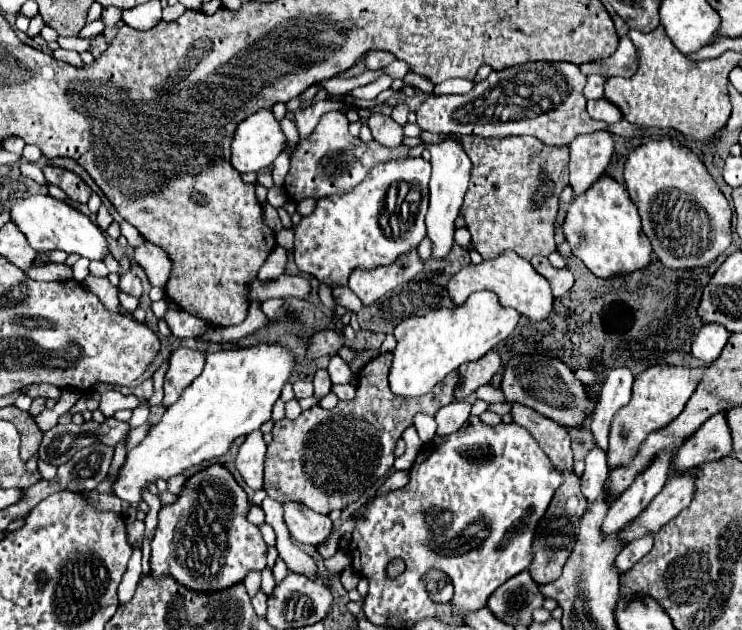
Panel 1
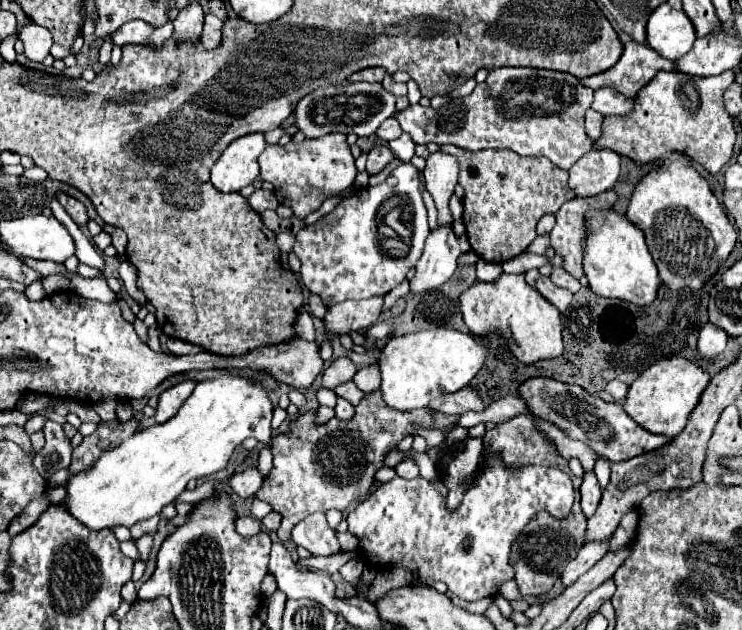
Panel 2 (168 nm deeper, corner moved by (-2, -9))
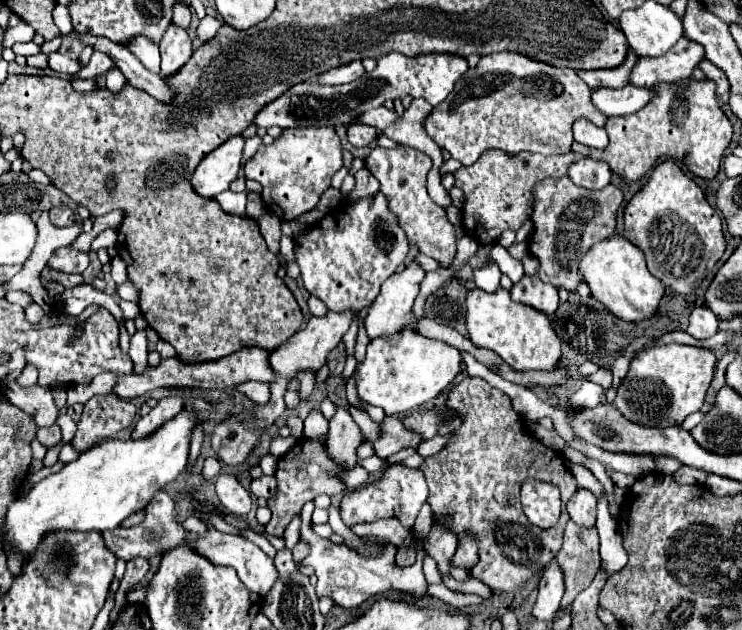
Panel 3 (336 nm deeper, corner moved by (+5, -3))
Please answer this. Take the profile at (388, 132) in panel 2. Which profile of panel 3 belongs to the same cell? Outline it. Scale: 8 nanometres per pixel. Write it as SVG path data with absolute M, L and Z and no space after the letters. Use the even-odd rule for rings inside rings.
M354 123L354 125L348 127L348 141L354 147L366 147L366 145L370 145L376 139L376 135L378 135L376 129L372 129L368 125Z

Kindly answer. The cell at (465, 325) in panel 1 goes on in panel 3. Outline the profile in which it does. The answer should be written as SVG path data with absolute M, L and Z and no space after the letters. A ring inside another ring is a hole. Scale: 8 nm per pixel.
M402 331L388 339L370 341L364 361L356 367L356 391L364 403L380 407L386 415L402 415L442 393L458 375L460 363L460 351L456 347Z

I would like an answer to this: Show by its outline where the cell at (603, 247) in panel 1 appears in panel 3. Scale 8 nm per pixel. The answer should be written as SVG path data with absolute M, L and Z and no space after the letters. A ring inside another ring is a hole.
M614 235L594 245L582 259L580 271L592 291L592 297L600 301L618 319L636 323L656 315L660 299L664 295L664 285L646 269L644 253L636 245L632 245L626 237Z

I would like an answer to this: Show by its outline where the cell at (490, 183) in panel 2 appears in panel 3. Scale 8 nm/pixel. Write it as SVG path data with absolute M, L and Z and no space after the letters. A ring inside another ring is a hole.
M490 149L474 165L460 167L454 173L454 177L456 177L456 187L460 187L466 193L466 205L462 211L462 223L466 233L472 239L476 239L478 245L486 245L486 243L494 243L504 229L518 231L522 223L532 215L532 207L534 207L532 187L546 177L566 175L568 165L580 159L582 157L578 153L566 153L556 157L520 153L508 157L502 151Z

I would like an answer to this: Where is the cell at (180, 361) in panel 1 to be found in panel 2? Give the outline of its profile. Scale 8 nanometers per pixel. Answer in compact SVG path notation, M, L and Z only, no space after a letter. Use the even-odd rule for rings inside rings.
M187 379L187 381L181 381L169 389L165 389L161 395L159 395L159 405L157 405L157 413L155 413L155 421L157 423L163 423L163 421L169 421L177 409L183 405L183 401L191 395L191 391L195 389L197 381L195 379Z

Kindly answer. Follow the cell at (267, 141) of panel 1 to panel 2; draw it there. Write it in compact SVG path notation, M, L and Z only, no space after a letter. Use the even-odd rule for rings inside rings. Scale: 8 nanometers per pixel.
M251 133L235 139L211 169L213 185L223 191L239 191L259 177L259 155L265 151L267 141L263 133Z

